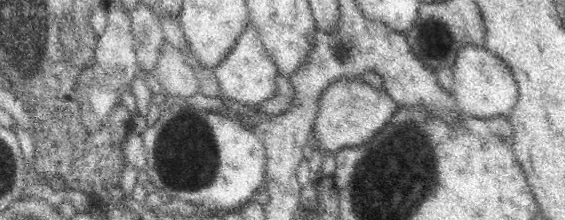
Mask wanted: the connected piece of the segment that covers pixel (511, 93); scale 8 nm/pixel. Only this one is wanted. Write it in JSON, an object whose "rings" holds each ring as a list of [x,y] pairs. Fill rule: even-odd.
{"rings":[[[465,47],[458,51],[451,69],[454,85],[450,89],[463,117],[479,120],[505,118],[509,120],[519,100],[519,87],[513,72],[495,53],[485,48]]]}

